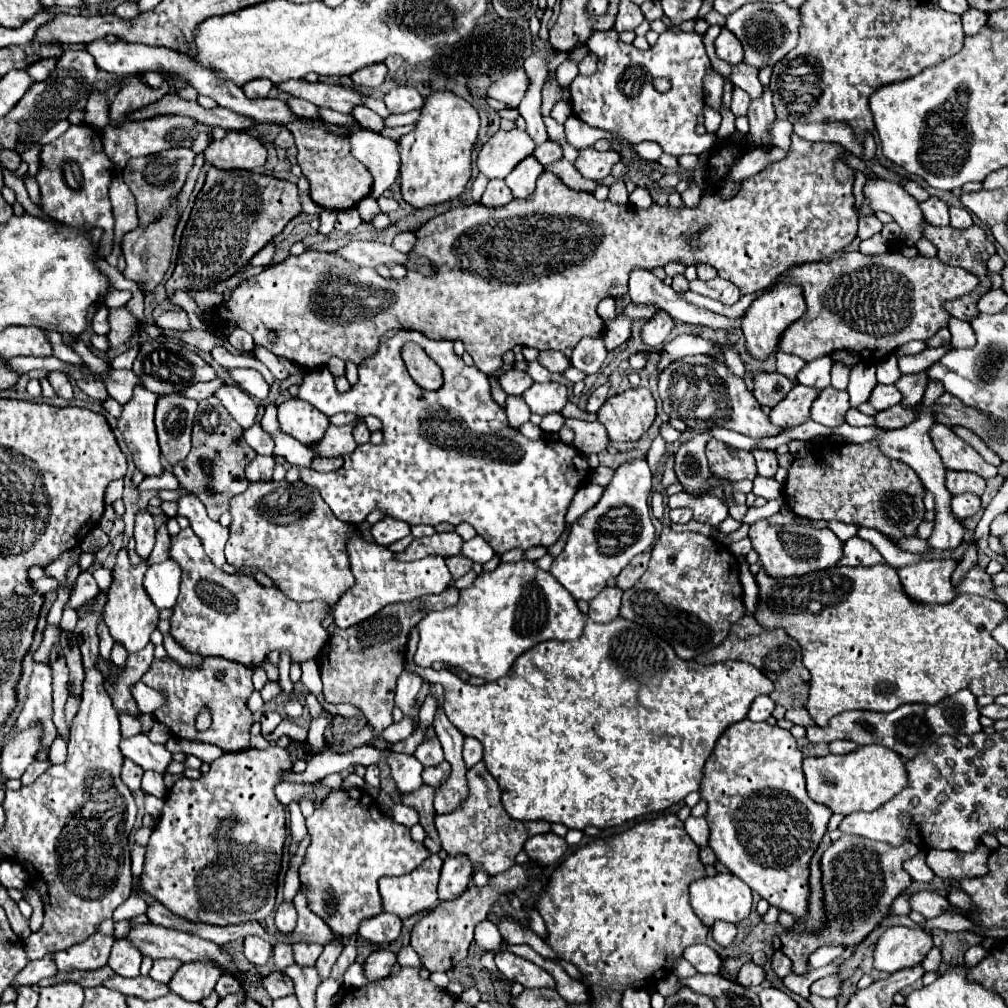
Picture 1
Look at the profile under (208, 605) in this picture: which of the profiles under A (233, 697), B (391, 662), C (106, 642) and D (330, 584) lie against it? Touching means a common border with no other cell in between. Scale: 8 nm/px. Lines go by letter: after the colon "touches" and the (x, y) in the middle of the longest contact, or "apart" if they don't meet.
A: touches (219, 656)
B: touches (322, 647)
C: apart
D: touches (301, 601)

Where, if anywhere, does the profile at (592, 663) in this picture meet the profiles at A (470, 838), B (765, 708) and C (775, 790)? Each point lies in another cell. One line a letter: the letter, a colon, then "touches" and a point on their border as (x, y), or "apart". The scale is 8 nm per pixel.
A: touches (502, 800)
B: touches (753, 701)
C: touches (713, 749)

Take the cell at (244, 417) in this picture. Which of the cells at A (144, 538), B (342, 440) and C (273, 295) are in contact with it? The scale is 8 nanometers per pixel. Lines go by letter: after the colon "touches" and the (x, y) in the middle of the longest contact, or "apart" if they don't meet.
A: apart
B: apart
C: apart

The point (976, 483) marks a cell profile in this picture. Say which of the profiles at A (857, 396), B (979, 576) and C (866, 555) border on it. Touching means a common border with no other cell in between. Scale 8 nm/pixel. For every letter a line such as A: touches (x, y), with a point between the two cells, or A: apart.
A: apart
B: apart
C: apart

